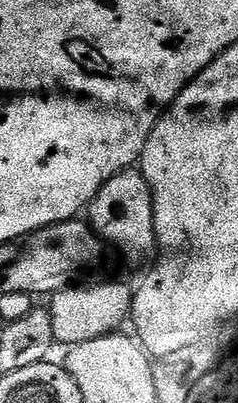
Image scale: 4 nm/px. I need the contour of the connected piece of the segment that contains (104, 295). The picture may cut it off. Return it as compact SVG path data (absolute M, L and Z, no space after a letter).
M97 283L94 287L74 285L52 296L47 310L51 316L53 338L58 344L72 345L83 341L95 341L95 337L112 335L126 326L133 310L134 288L125 283Z

